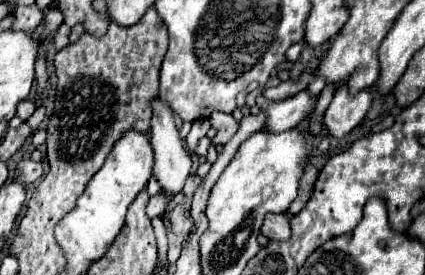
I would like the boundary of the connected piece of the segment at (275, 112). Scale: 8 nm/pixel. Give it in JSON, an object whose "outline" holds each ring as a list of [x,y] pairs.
{"outline":[[[302,90],[282,102],[266,102],[264,98],[256,98],[256,102],[268,114],[266,128],[272,132],[284,132],[296,128],[302,120],[308,120],[312,116],[318,96],[312,96],[306,90]]]}

